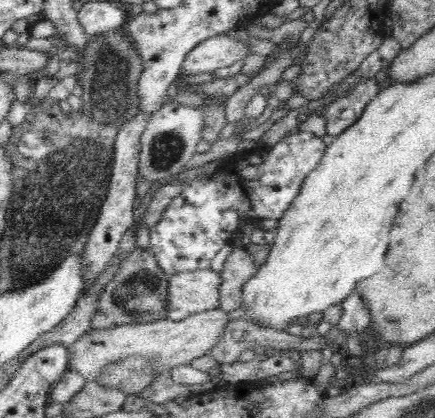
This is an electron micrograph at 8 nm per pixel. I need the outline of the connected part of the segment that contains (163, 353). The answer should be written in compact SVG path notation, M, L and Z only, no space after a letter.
M218 307L187 316L179 321L171 321L166 317L149 323L128 323L103 329L85 332L68 348L68 370L75 371L86 381L97 381L114 363L137 356L151 362L157 374L168 373L175 367L189 365L194 359L209 355L215 344L221 341L226 325L227 311Z

